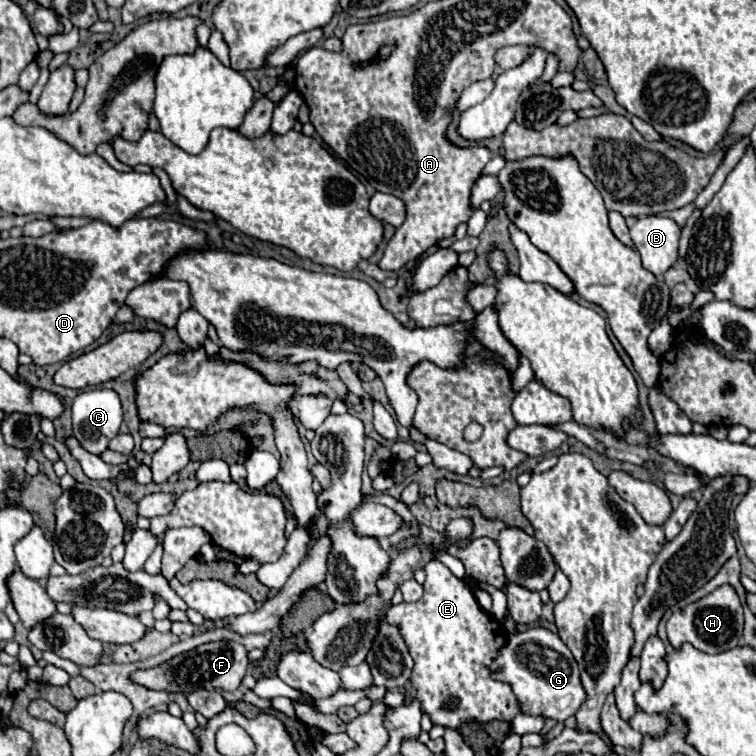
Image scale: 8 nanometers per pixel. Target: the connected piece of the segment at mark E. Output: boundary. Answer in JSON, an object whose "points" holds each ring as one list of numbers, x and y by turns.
{"points":[[432,560,424,566,424,572,426,572,424,596,414,604,390,606,386,612,388,620,400,626,402,638,414,658,414,672,410,676,410,682,416,690,416,700,420,702,420,710,430,716,434,726,452,728,452,730,460,730,460,726,468,722,480,722,480,724,492,720,512,722,520,712,520,702,516,700,512,686,494,680,490,672,490,664,496,658,496,652,508,640,504,624,500,624,492,614,482,610,470,586,464,580,456,578,444,564]]}

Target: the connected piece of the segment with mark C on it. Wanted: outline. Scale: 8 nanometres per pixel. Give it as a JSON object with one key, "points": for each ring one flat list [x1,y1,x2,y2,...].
{"points":[[86,390,72,402,74,438,80,446,100,456,122,424,122,406,114,390]]}

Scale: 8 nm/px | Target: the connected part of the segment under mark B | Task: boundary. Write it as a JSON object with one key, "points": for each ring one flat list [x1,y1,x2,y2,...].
{"points":[[666,216,640,218,630,228,634,248,642,258,642,266,654,276,662,276,678,260,680,226]]}

